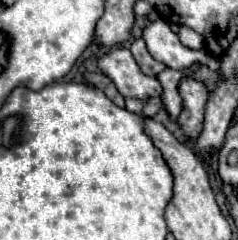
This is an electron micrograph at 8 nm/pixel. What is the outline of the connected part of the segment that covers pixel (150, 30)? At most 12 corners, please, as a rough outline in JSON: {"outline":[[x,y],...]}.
{"outline":[[162,19],[144,29],[150,55],[170,69],[194,63],[214,71],[220,61],[184,47]]}

